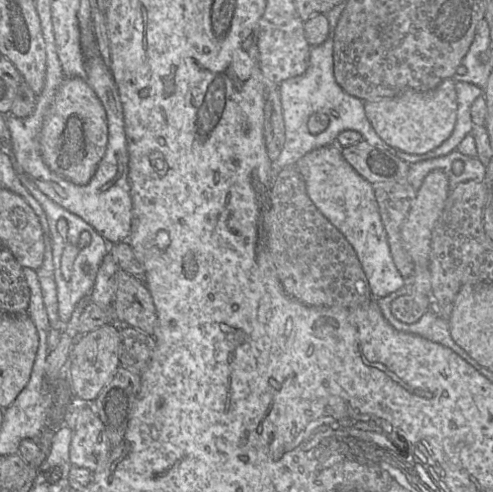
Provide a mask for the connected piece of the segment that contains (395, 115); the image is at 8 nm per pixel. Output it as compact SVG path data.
M446 79L435 89L422 92L406 90L400 95L380 101L365 101L365 115L375 130L376 134L388 145L409 154L424 154L438 146L449 138L454 130L457 119L457 94L453 79Z

